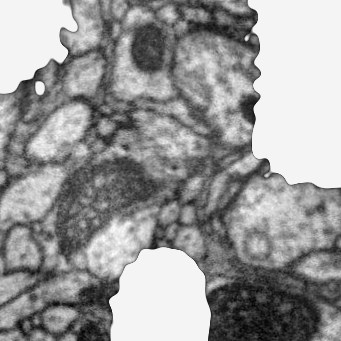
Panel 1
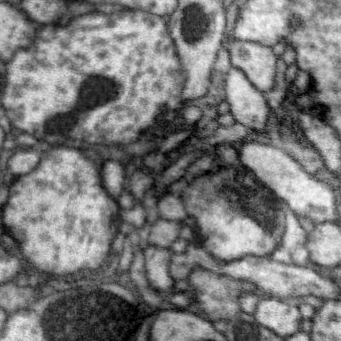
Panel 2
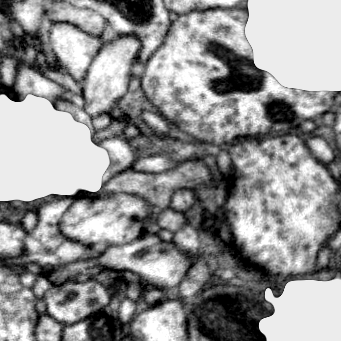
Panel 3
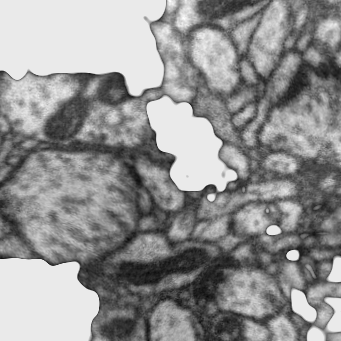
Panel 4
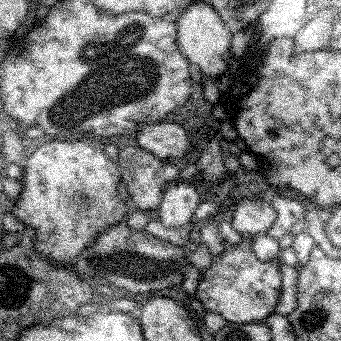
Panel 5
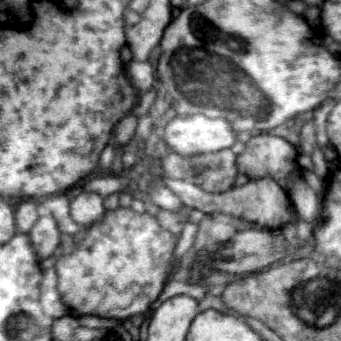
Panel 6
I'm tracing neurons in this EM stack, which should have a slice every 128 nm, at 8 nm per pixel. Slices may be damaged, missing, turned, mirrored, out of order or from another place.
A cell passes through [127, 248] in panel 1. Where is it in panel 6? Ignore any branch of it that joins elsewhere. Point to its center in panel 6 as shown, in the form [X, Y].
[87, 209]

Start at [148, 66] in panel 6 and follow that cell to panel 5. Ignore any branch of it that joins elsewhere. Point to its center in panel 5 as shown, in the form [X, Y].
[209, 87]

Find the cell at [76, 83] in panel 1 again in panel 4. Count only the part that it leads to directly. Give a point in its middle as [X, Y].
[265, 46]

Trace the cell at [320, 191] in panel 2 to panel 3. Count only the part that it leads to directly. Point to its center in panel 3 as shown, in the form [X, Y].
[116, 156]

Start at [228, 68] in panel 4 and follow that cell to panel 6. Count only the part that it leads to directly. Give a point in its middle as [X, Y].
[146, 19]

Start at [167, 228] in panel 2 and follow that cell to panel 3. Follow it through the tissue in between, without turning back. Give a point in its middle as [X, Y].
[170, 219]

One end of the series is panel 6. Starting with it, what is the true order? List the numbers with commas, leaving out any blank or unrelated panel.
6, 5, 4, 3, 2, 1

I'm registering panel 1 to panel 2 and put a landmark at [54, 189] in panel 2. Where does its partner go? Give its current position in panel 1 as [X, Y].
[291, 189]

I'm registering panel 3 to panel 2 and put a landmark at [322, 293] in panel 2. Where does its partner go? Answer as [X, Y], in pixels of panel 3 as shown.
[20, 285]

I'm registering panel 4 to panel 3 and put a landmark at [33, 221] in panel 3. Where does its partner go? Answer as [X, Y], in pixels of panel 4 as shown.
[305, 215]

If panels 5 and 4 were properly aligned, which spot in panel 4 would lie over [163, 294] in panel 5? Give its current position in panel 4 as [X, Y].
[165, 292]

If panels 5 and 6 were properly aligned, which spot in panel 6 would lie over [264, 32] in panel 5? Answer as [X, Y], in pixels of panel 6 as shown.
[78, 25]

